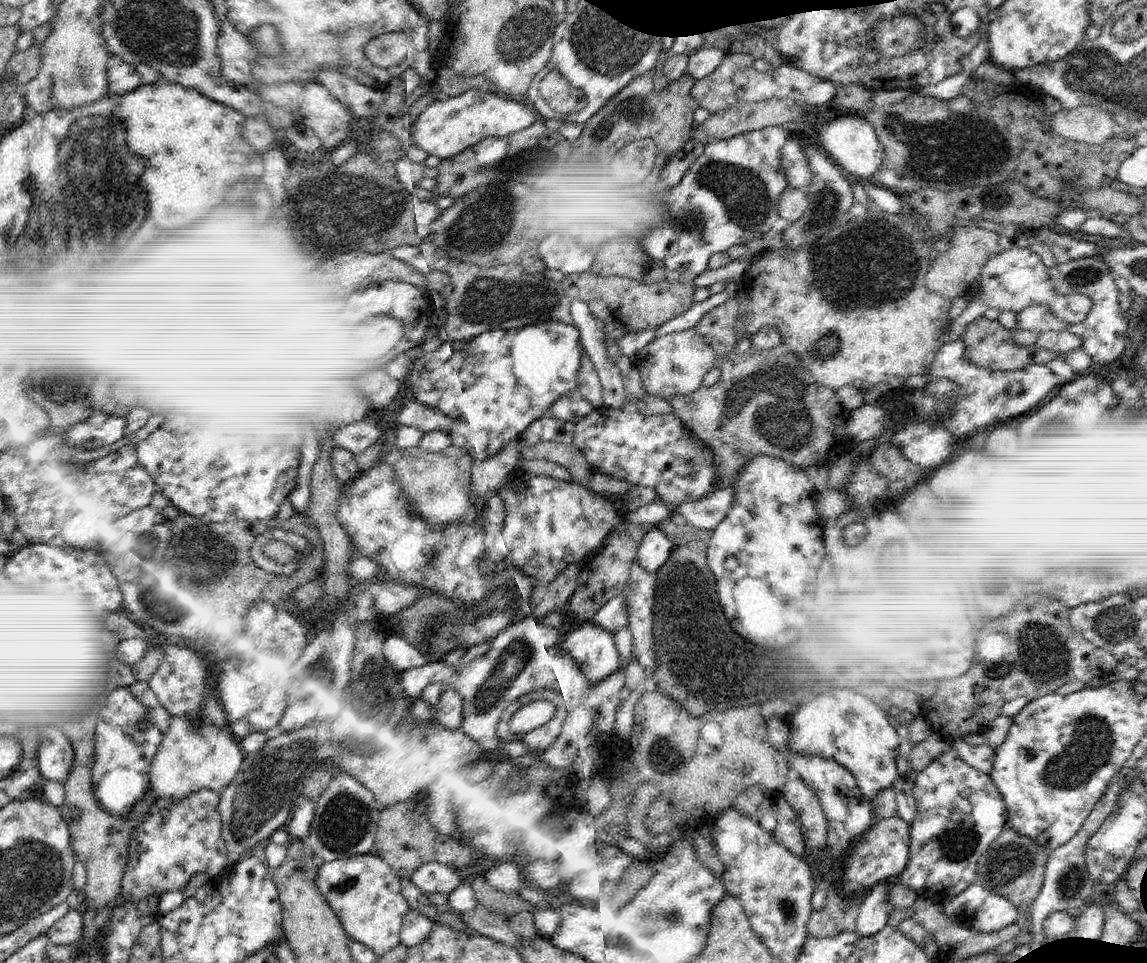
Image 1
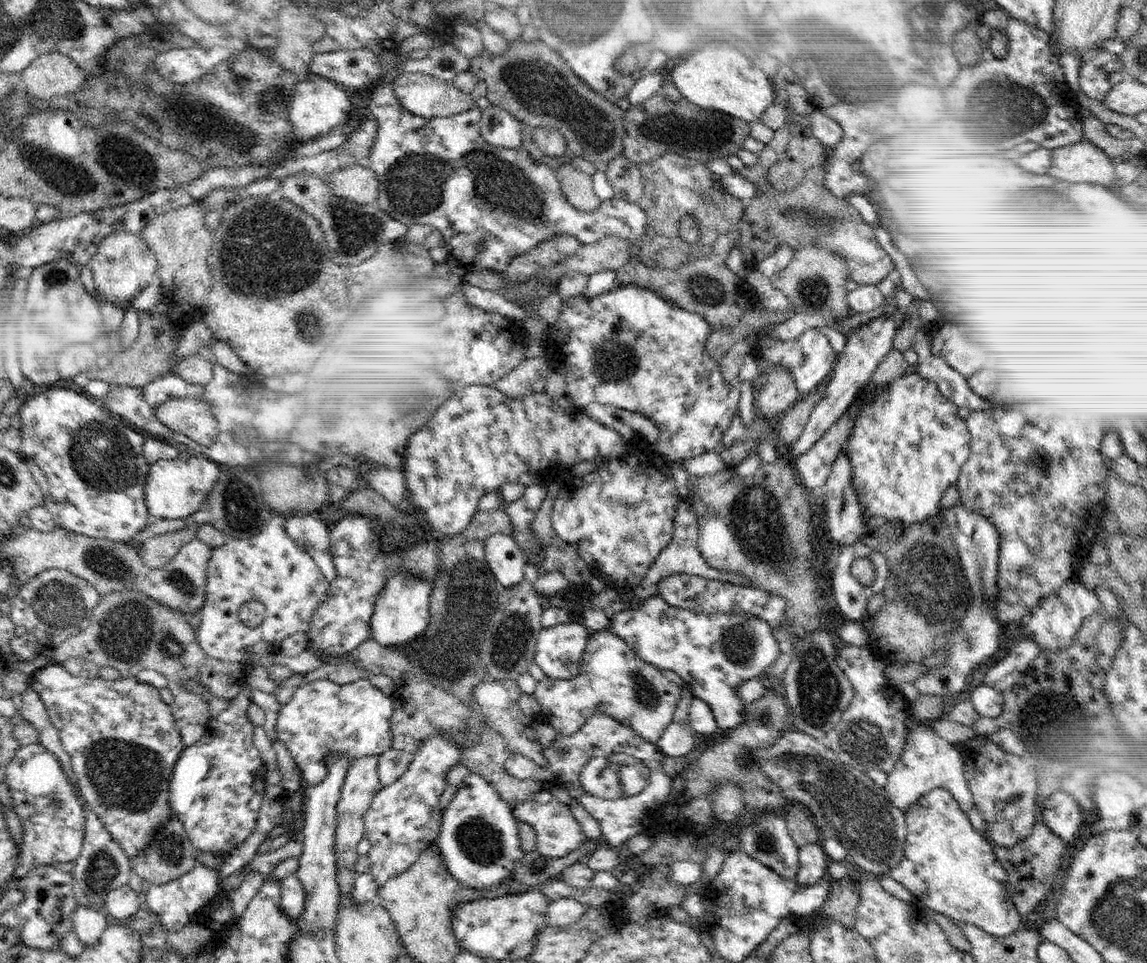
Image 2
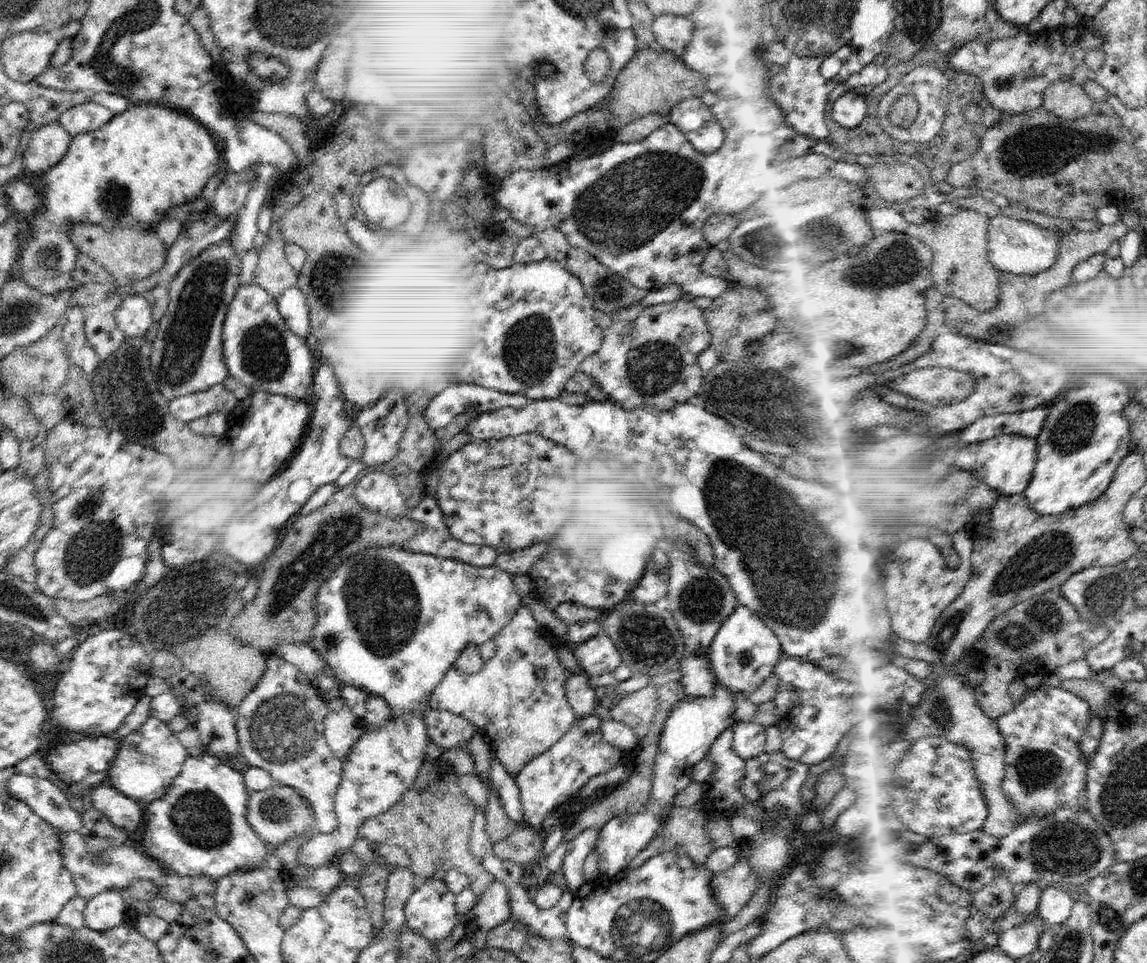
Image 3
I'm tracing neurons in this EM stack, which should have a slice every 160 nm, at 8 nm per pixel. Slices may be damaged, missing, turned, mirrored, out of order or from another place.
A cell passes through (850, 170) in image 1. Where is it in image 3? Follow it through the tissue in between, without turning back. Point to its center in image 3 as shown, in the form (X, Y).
(848, 110)

